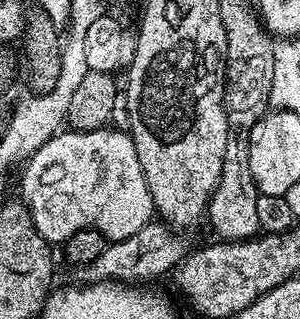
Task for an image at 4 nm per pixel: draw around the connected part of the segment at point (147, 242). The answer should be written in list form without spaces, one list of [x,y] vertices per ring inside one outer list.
[[[152,221],[136,234],[123,240],[110,242],[106,250],[82,270],[84,282],[117,281],[124,284],[149,283],[167,272],[172,272],[186,256],[187,246],[170,226],[161,221]]]

